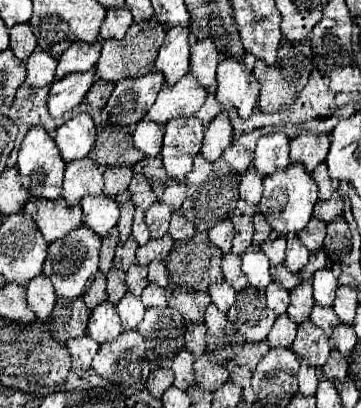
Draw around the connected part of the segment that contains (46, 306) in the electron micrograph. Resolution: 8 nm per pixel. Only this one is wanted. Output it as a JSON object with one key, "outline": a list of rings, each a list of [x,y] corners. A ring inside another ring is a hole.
{"outline":[[[38,275],[36,279],[32,279],[26,285],[26,303],[32,309],[32,313],[36,315],[36,319],[46,319],[56,303],[56,295],[52,289],[52,283],[48,277]]]}

